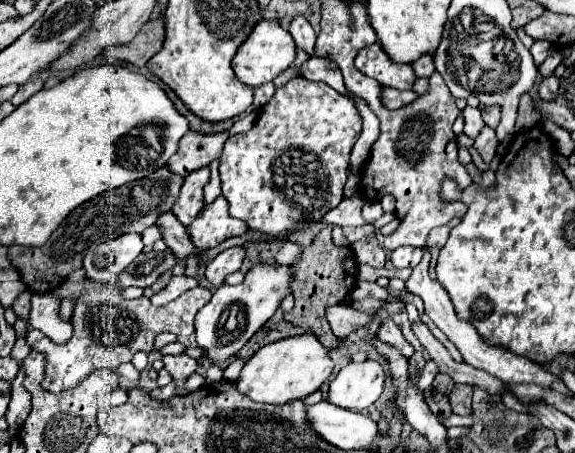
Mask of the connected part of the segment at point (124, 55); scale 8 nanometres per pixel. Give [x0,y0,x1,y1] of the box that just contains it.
[104,17,164,67]

